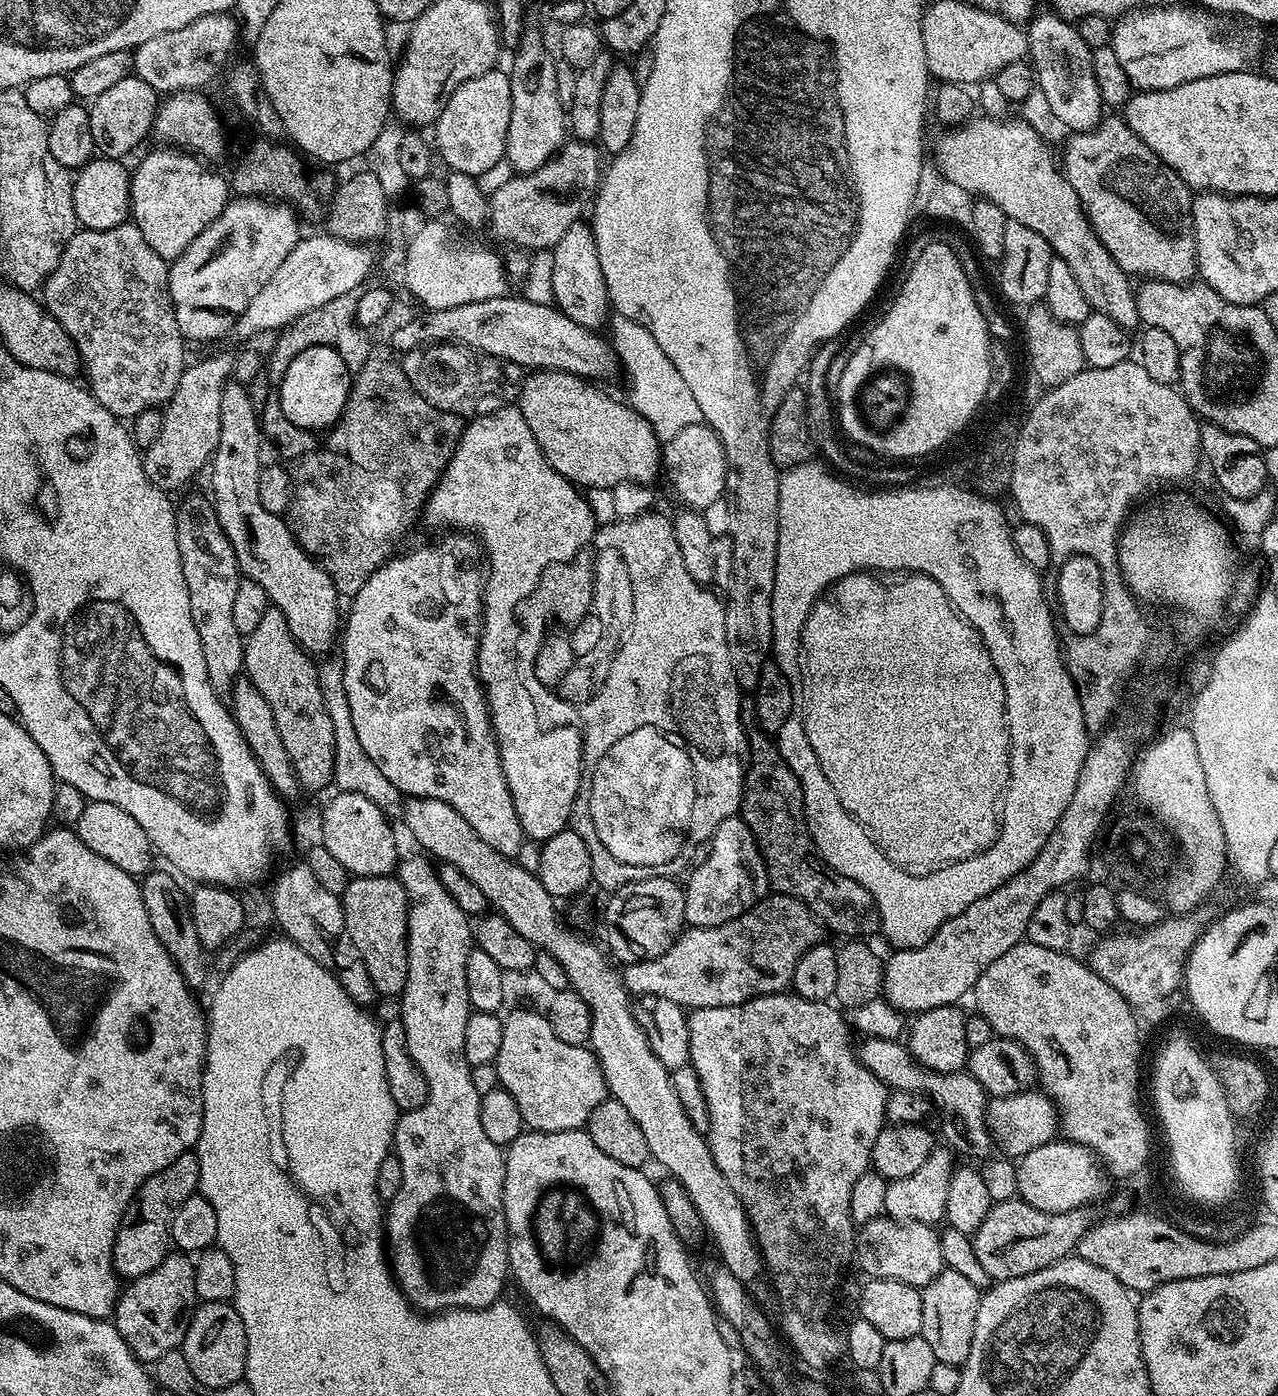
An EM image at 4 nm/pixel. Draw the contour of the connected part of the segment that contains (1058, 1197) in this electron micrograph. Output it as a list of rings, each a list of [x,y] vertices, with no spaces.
[[[1063,1138],[1052,1140],[1046,1146],[1038,1146],[1019,1157],[1016,1172],[1019,1199],[1043,1212],[1083,1208],[1096,1202],[1092,1200],[1098,1199],[1108,1188],[1109,1177],[1102,1171],[1096,1153]]]

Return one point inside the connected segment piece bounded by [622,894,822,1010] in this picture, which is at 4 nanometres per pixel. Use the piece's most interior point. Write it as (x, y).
(753, 955)

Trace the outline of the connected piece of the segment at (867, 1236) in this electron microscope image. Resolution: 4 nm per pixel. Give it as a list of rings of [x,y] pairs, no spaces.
[[[887,1214],[859,1225],[854,1260],[860,1263],[865,1277],[890,1278],[921,1290],[945,1269],[940,1232],[933,1225],[917,1220],[894,1220]]]

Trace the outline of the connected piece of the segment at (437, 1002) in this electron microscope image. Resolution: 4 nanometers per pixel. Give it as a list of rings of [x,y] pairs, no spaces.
[[[417,857],[403,859],[397,869],[397,877],[403,889],[406,890],[408,904],[408,969],[406,970],[406,986],[398,997],[400,1012],[398,1018],[406,1030],[406,1046],[410,1050],[410,1058],[422,1070],[422,1078],[426,1078],[428,1097],[420,1108],[409,1112],[400,1112],[396,1129],[392,1135],[392,1152],[398,1158],[402,1166],[402,1186],[398,1186],[398,1194],[390,1201],[386,1208],[384,1221],[384,1235],[386,1237],[386,1256],[390,1261],[392,1277],[397,1286],[402,1289],[404,1296],[411,1302],[413,1308],[425,1313],[435,1314],[446,1312],[449,1308],[485,1308],[497,1303],[504,1292],[504,1283],[509,1283],[510,1269],[508,1266],[508,1227],[506,1226],[506,1214],[504,1213],[504,1179],[506,1178],[506,1166],[504,1158],[505,1149],[501,1145],[490,1142],[490,1137],[482,1130],[482,1118],[480,1117],[480,1098],[478,1090],[474,1090],[474,1082],[470,1082],[472,1065],[469,1064],[464,1047],[466,1046],[466,1022],[470,1015],[468,991],[466,990],[466,961],[474,946],[474,930],[470,925],[470,918],[464,911],[458,909],[445,888],[436,878],[435,871],[418,866]]]

